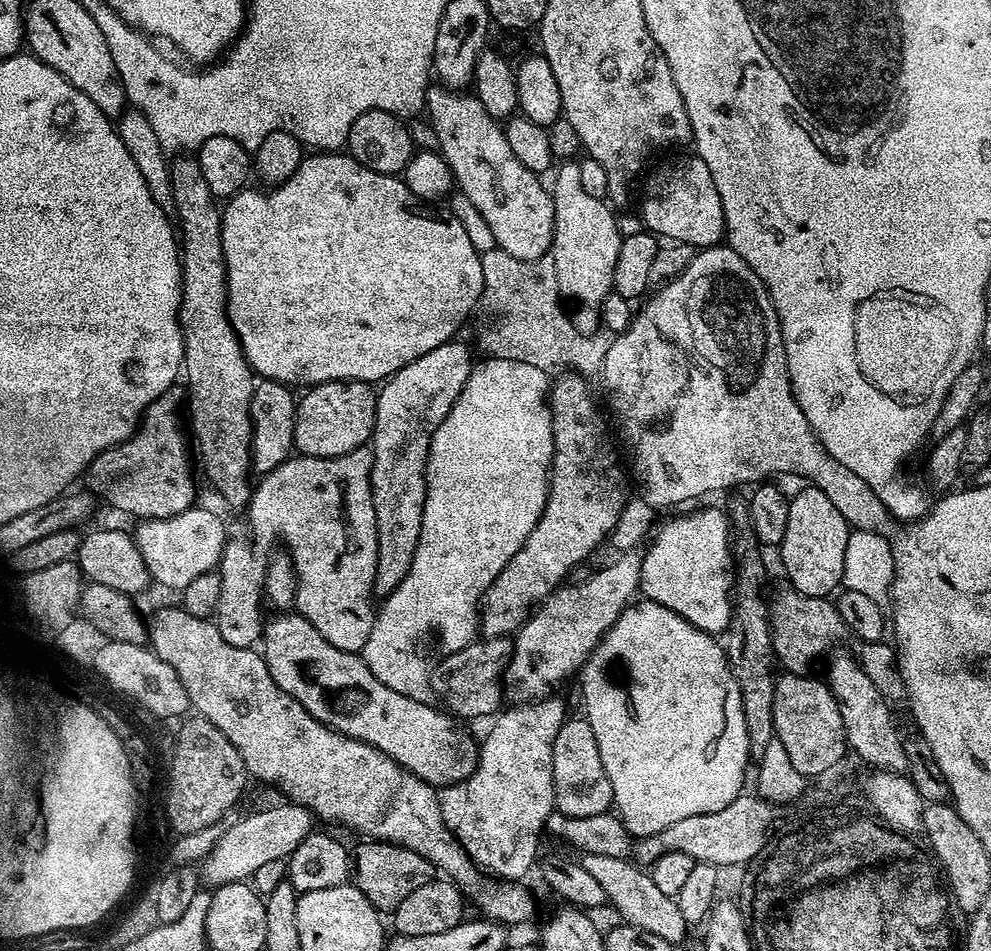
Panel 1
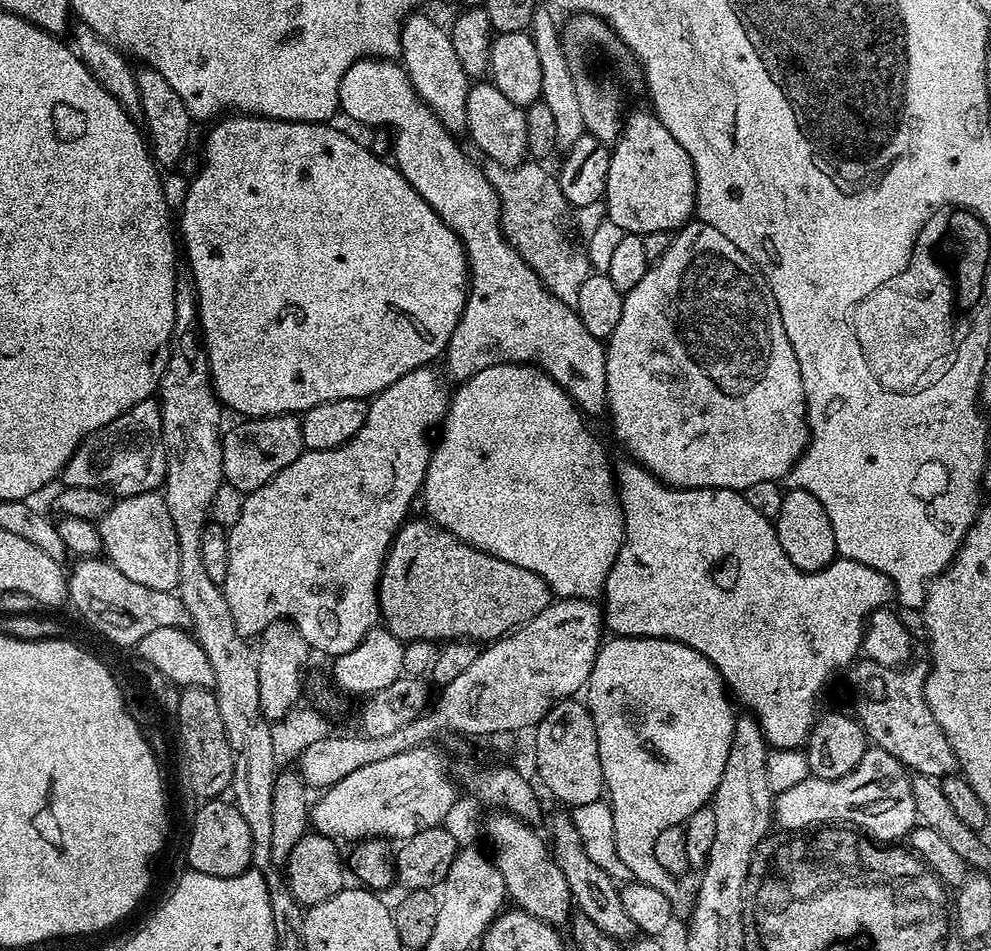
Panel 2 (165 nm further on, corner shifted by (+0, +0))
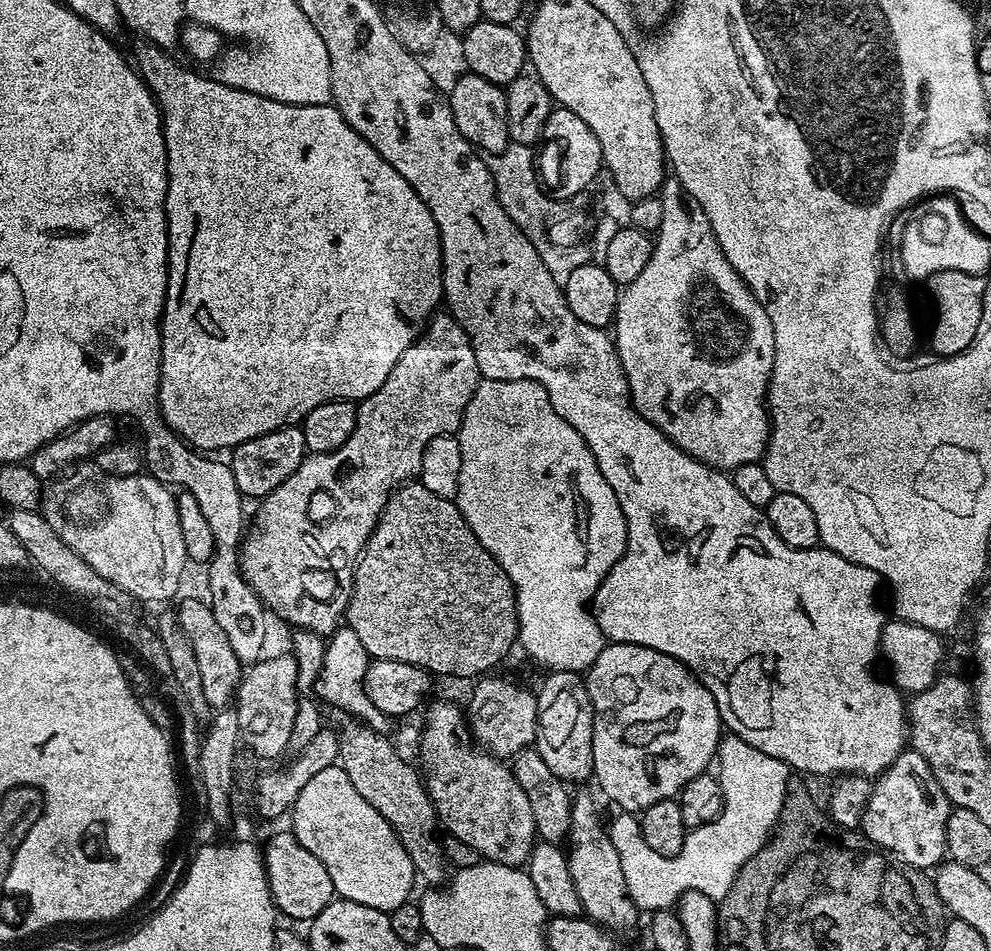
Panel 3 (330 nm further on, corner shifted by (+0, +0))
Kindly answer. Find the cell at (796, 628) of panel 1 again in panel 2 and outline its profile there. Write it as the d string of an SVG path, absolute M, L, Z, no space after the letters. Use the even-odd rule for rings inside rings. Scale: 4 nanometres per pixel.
M857 659L846 672L852 696L856 699L855 719L860 721L869 741L886 750L886 754L894 754L909 773L933 778L951 776L957 771L958 761L942 726L938 726L938 718L930 714L926 702L924 680L928 668L912 667L883 668L873 660Z

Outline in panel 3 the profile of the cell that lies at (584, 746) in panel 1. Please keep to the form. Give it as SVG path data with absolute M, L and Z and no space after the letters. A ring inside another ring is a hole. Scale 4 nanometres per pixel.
M578 672L547 673L548 681L538 688L536 709L540 717L536 723L535 750L542 754L546 766L565 782L589 779L592 776L592 703L587 683Z

